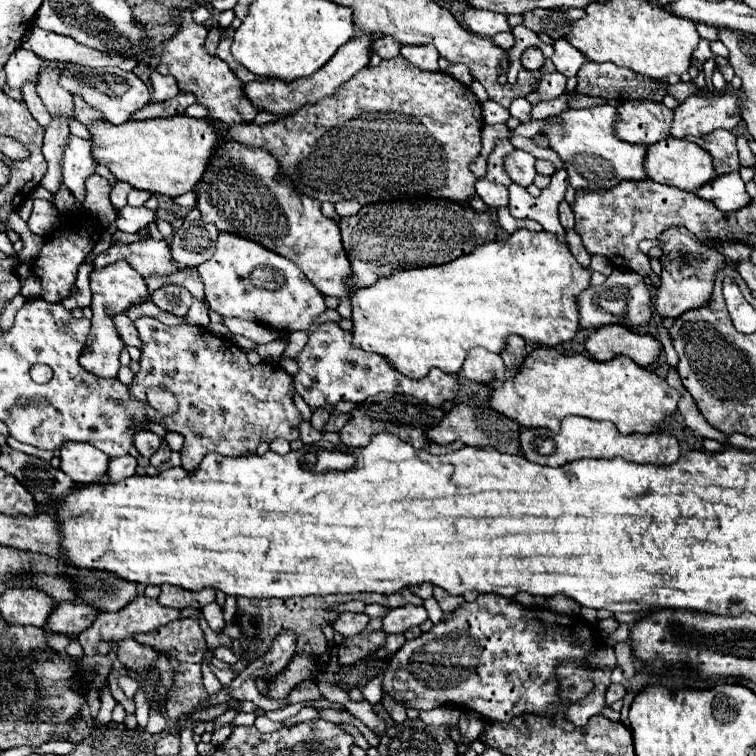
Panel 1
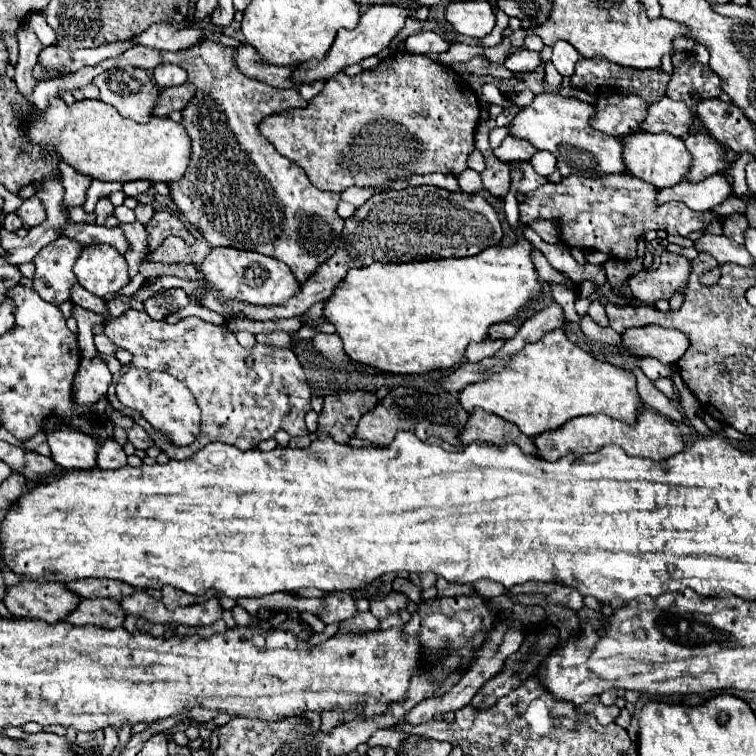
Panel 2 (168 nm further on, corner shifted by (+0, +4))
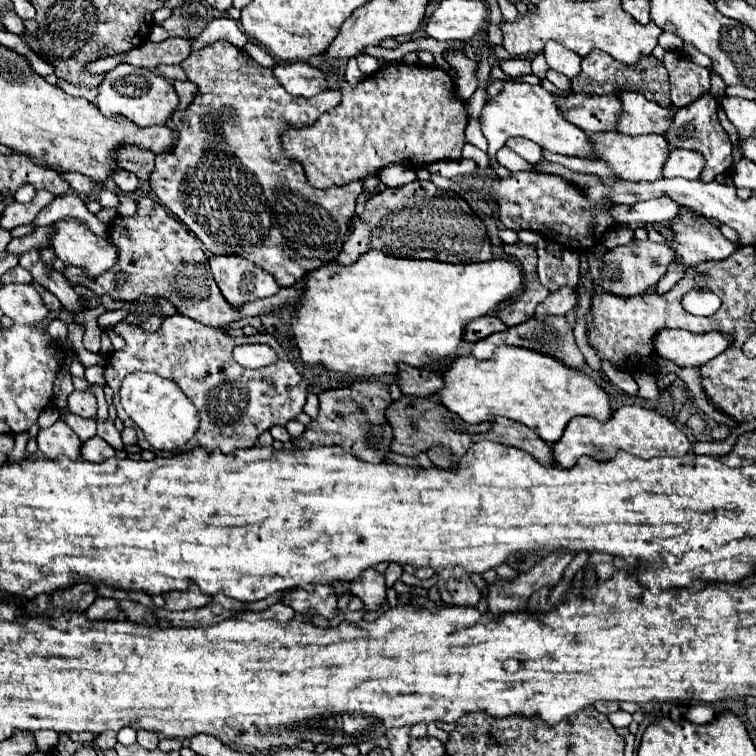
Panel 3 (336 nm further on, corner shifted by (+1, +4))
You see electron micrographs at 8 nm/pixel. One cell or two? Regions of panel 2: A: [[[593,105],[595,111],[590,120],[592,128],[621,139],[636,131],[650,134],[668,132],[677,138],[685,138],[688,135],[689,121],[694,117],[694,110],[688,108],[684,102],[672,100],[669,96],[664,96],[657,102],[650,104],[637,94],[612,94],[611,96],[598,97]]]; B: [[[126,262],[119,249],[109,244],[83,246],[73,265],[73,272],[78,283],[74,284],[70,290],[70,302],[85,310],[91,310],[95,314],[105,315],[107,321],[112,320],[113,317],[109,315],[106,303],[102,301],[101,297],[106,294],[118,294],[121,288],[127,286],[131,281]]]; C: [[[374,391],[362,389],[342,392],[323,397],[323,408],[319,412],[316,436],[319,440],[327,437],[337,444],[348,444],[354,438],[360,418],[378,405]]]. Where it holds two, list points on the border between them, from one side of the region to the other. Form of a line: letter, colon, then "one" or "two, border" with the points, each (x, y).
A: two, border (647, 103), (644, 117), (639, 124), (641, 130)
B: two, border (77, 283), (89, 291), (100, 297)
C: one

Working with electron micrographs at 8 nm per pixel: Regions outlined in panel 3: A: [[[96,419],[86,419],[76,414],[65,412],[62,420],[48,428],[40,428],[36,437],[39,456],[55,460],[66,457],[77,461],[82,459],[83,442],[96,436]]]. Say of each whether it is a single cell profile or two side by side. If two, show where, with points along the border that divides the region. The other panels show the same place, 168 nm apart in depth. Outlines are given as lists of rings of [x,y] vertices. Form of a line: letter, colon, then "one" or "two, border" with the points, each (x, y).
A: two, border (62, 420), (76, 433), (82, 442)

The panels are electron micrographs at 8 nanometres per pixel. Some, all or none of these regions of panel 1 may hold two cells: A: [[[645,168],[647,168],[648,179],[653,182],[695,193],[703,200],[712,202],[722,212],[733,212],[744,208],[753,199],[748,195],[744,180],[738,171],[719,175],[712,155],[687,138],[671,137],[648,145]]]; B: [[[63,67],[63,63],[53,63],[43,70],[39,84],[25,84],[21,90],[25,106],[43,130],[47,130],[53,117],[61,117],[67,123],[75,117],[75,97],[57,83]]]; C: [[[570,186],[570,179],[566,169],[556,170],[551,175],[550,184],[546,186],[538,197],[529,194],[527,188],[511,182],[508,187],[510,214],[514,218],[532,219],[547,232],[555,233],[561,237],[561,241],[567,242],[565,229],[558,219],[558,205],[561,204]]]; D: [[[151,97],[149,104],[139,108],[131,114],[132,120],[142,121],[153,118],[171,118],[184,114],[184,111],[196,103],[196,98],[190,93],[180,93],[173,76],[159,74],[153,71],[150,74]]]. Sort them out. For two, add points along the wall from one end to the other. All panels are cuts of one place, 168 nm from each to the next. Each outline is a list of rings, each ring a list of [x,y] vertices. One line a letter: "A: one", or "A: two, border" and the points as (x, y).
A: two, border (718, 174), (707, 183), (695, 193)
B: two, border (34, 86), (35, 92), (52, 117)
C: one
D: two, border (179, 93), (166, 100), (152, 100)

